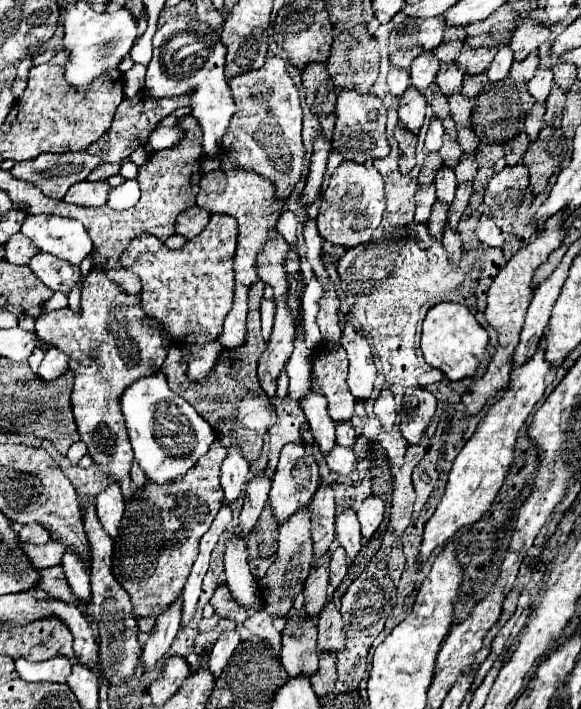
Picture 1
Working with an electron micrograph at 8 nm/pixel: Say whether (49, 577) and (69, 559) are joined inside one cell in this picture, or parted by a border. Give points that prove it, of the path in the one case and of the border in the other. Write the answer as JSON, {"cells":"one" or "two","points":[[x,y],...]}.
{"cells":"two","points":[[60,565],[72,594],[75,594],[75,597],[81,603],[87,605]]}

